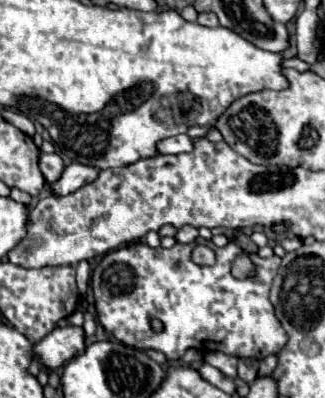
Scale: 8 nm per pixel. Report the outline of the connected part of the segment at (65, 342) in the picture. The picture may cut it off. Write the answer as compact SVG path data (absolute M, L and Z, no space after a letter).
M59 326L53 332L49 332L43 340L33 344L33 356L39 358L39 362L47 370L57 370L71 358L75 358L79 352L83 352L83 348L85 348L83 328Z

